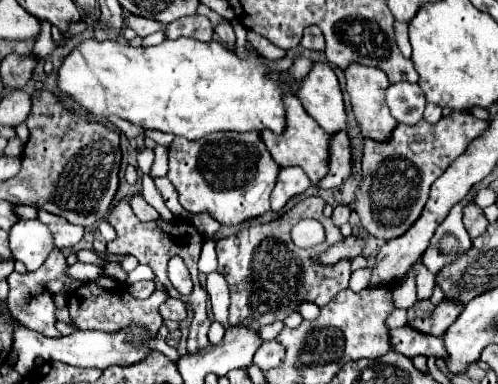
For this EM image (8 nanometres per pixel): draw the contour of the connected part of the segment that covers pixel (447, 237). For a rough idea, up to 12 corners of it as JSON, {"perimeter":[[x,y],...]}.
{"perimeter":[[473,188],[438,225],[424,265],[438,273],[464,249],[470,237],[462,225],[462,207]]}

